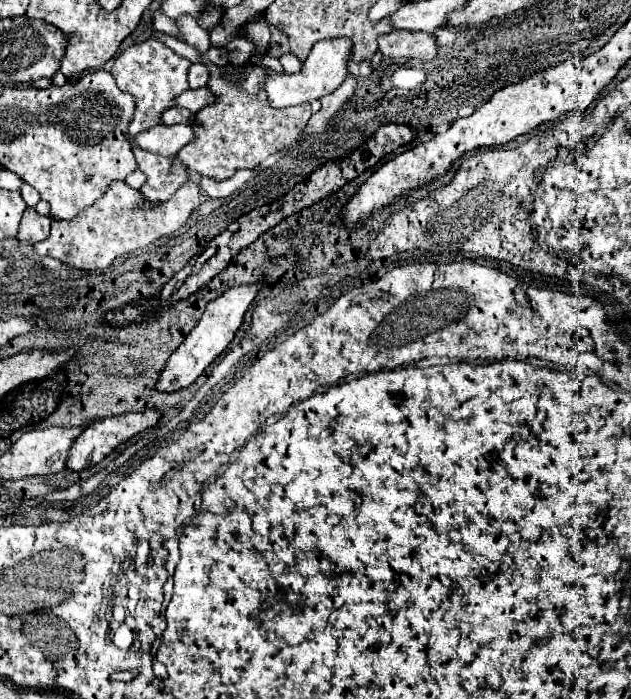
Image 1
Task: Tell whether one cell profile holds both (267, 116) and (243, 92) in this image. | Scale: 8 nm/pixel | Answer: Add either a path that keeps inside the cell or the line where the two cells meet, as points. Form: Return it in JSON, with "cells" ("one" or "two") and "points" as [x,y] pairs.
{"cells":"one","points":[[254,102]]}

